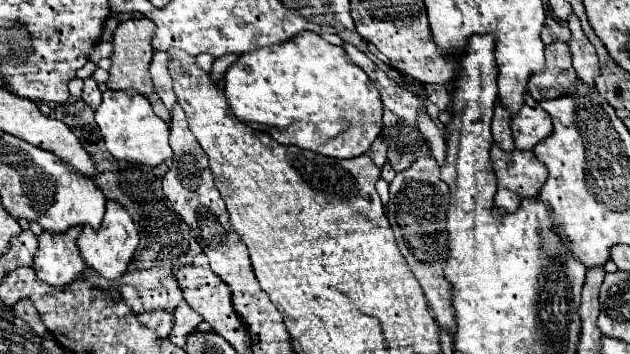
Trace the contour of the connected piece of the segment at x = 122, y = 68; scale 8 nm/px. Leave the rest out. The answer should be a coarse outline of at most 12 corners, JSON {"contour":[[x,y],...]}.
{"contour":[[122,21],[114,31],[108,89],[138,91],[170,123],[150,79],[156,25]]}

